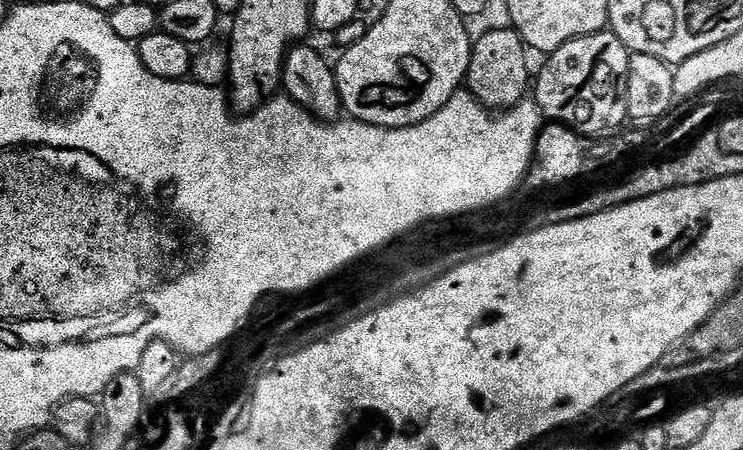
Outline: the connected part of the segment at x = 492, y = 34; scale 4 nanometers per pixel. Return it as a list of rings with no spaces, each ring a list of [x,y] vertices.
[[[505,26],[505,28],[492,28],[489,32],[484,32],[479,37],[475,37],[472,45],[472,57],[468,67],[466,77],[467,91],[471,92],[472,97],[480,103],[481,106],[489,110],[507,110],[516,107],[521,100],[525,99],[530,92],[530,76],[528,80],[528,56],[526,45],[515,28]]]

